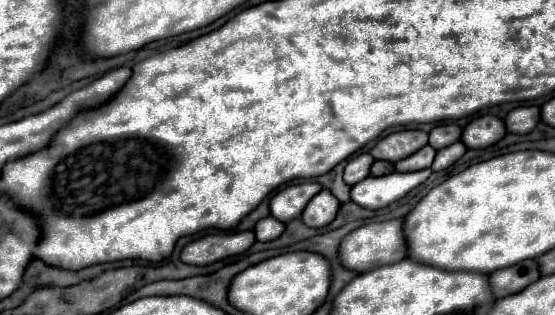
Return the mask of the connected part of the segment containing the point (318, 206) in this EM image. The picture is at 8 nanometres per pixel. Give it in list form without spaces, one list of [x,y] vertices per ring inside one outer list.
[[[322,189],[306,205],[306,209],[302,213],[302,221],[308,227],[324,227],[324,225],[328,225],[336,217],[338,209],[340,209],[340,201],[328,189]]]

